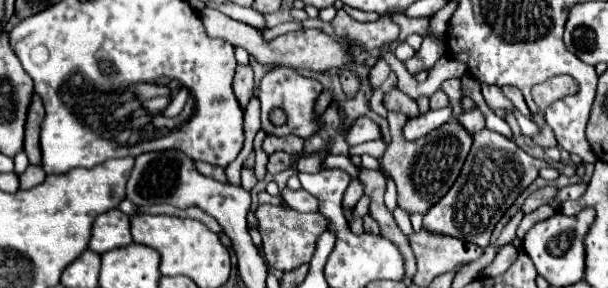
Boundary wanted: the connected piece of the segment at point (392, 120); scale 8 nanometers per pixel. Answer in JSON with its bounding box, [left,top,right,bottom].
[381,114,471,214]

